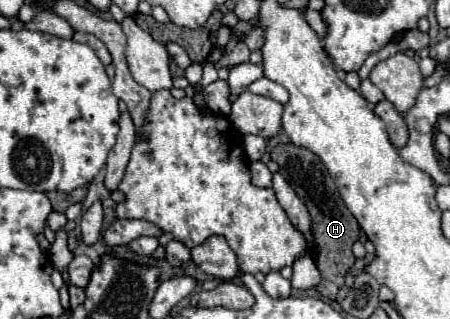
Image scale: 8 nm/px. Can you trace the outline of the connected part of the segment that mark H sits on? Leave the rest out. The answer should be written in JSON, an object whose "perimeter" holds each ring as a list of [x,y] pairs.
{"perimeter":[[[278,144],[270,156],[274,162],[278,162],[280,174],[284,174],[284,180],[296,190],[296,194],[300,196],[300,200],[306,204],[310,212],[314,240],[316,240],[316,264],[322,274],[322,282],[316,286],[316,290],[324,298],[336,300],[338,288],[344,284],[344,276],[354,266],[356,260],[352,254],[352,244],[360,236],[360,226],[344,206],[336,182],[332,180],[326,166],[320,162],[316,154],[312,154],[308,148],[300,148],[294,144]]]}

